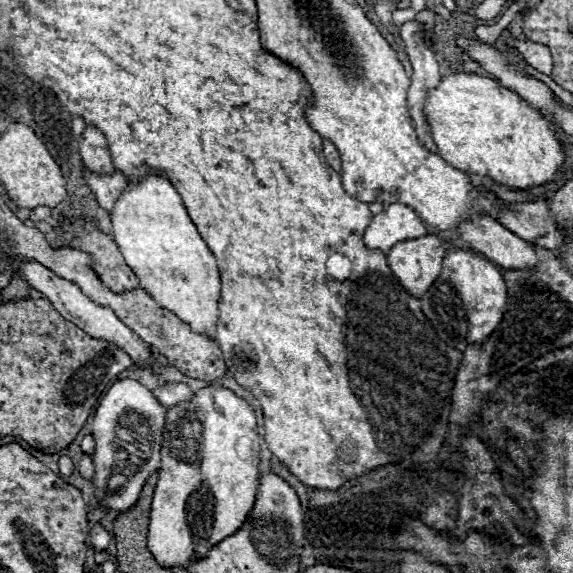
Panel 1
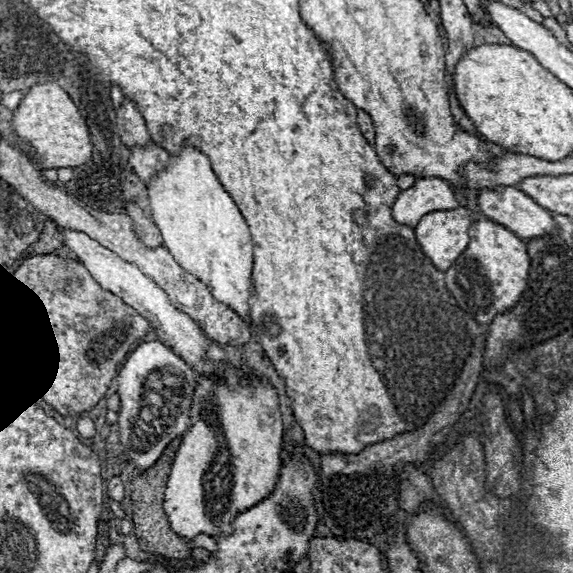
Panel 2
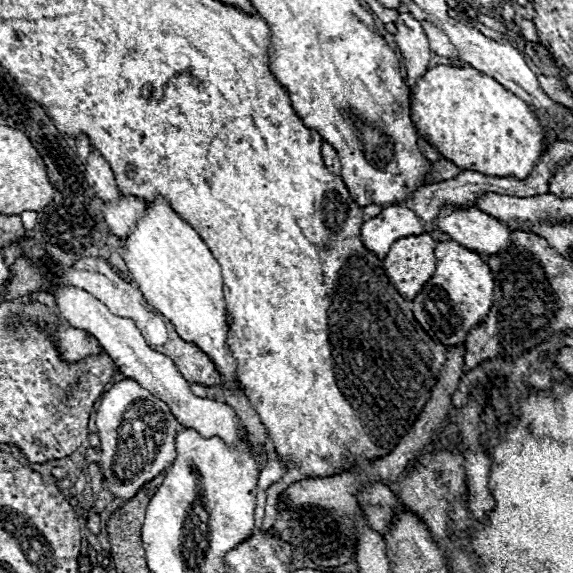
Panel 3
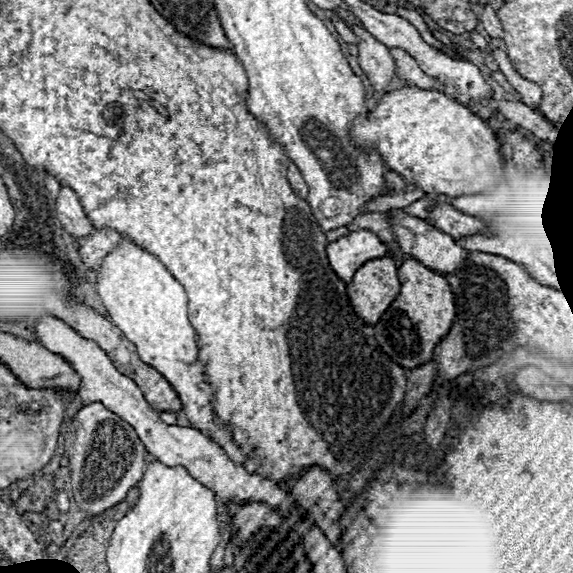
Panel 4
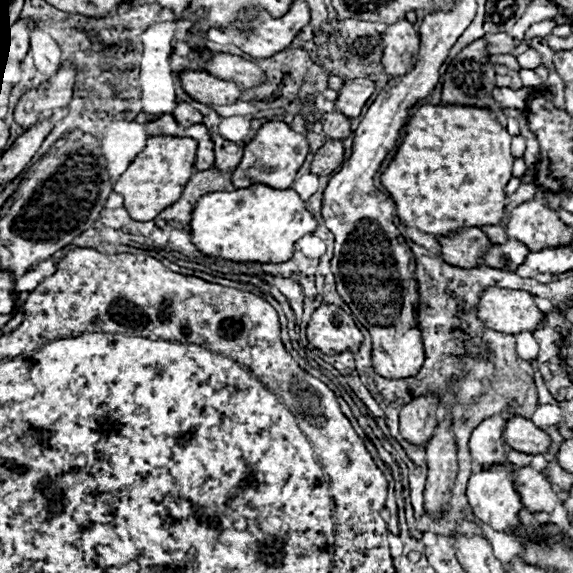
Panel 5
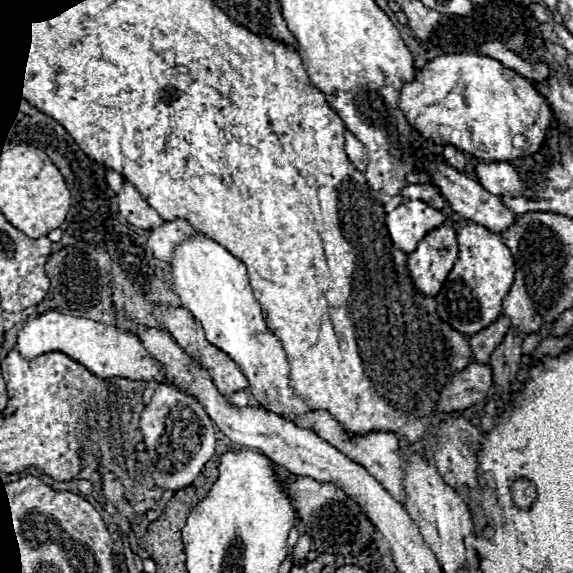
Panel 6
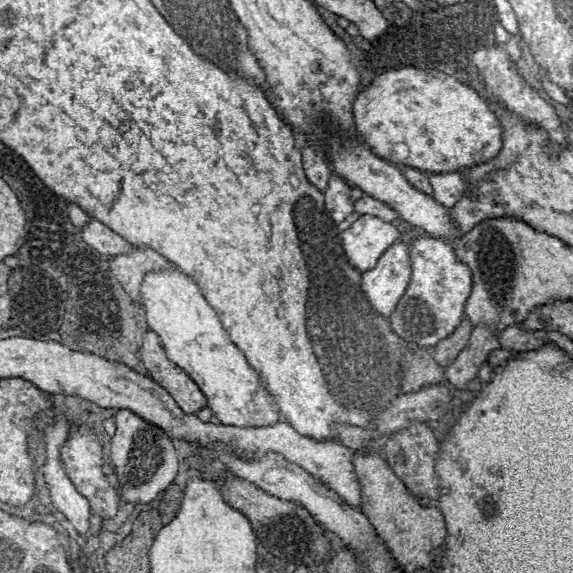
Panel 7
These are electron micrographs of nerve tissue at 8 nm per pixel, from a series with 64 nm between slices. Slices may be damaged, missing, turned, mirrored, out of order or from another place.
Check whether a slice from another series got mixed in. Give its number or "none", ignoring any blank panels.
5

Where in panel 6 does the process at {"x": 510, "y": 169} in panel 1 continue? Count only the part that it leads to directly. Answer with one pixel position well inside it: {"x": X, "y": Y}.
{"x": 471, "y": 102}

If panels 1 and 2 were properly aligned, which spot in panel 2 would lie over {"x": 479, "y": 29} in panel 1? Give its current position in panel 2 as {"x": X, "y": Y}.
{"x": 519, "y": 5}

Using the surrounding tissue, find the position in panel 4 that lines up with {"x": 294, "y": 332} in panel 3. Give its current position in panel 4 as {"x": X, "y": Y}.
{"x": 260, "y": 355}

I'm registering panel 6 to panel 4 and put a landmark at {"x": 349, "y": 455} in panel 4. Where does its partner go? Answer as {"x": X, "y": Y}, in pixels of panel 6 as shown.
{"x": 420, "y": 425}

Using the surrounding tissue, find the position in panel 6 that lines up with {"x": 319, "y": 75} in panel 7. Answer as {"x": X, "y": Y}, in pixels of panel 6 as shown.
{"x": 363, "y": 58}

